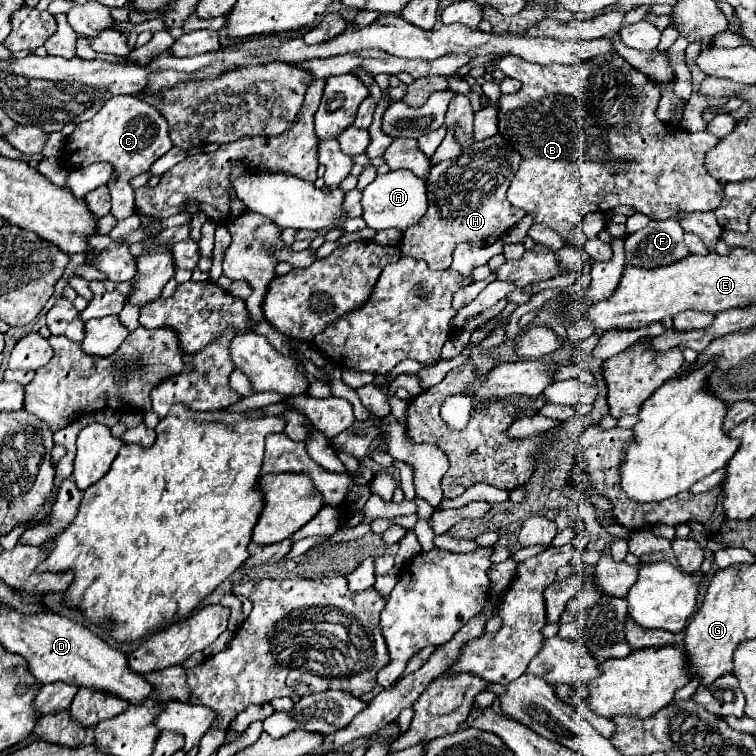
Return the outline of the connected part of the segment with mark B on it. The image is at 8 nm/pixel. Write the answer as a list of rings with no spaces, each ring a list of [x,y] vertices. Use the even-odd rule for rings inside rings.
[[[611,55],[611,59],[605,59],[605,61],[599,61],[599,59],[591,59],[587,63],[581,63],[581,65],[575,65],[575,67],[567,67],[567,65],[551,64],[549,66],[541,66],[539,64],[529,63],[517,56],[504,56],[502,57],[492,70],[503,71],[503,75],[507,77],[513,77],[517,81],[521,81],[521,89],[515,91],[515,93],[501,93],[499,99],[497,99],[497,107],[499,107],[499,133],[509,139],[513,143],[513,149],[521,155],[521,167],[519,171],[515,173],[511,185],[509,185],[509,191],[507,191],[507,201],[517,207],[517,209],[523,209],[527,215],[533,215],[533,223],[543,223],[547,225],[549,229],[553,229],[555,233],[561,235],[563,243],[569,245],[571,239],[573,239],[573,229],[577,227],[577,223],[581,221],[581,217],[585,213],[591,213],[591,211],[611,211],[615,209],[617,205],[629,205],[641,213],[647,213],[651,219],[667,219],[667,217],[673,217],[675,211],[711,211],[713,207],[719,207],[719,199],[723,197],[723,185],[713,179],[705,167],[703,167],[703,155],[715,147],[715,143],[719,141],[717,137],[709,135],[709,133],[703,133],[703,137],[675,137],[673,129],[669,125],[663,125],[657,117],[655,117],[655,109],[657,109],[657,103],[661,99],[659,91],[655,91],[649,83],[647,83],[647,75],[639,73],[637,69],[633,69],[627,61],[623,59],[615,59],[615,55]],[[597,75],[597,89],[587,89],[589,87],[589,81],[591,77]]]

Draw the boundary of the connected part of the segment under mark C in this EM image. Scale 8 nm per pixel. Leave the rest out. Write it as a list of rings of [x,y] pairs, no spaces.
[[[117,95],[107,101],[103,109],[89,121],[77,125],[75,133],[67,137],[65,143],[65,163],[69,169],[85,167],[95,161],[109,161],[115,167],[115,173],[109,183],[111,191],[111,215],[121,221],[135,213],[135,197],[129,185],[129,179],[145,173],[147,167],[163,153],[173,147],[169,139],[167,119],[149,103],[143,103],[135,95]]]

